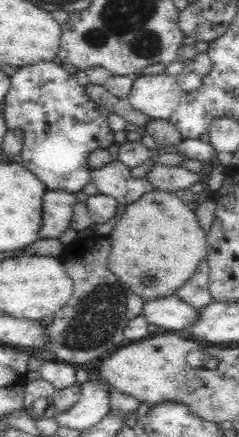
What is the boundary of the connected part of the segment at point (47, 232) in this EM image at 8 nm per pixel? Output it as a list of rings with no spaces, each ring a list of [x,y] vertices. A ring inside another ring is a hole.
[[[51,191],[43,195],[41,238],[58,238],[70,227],[76,198],[67,191]]]

